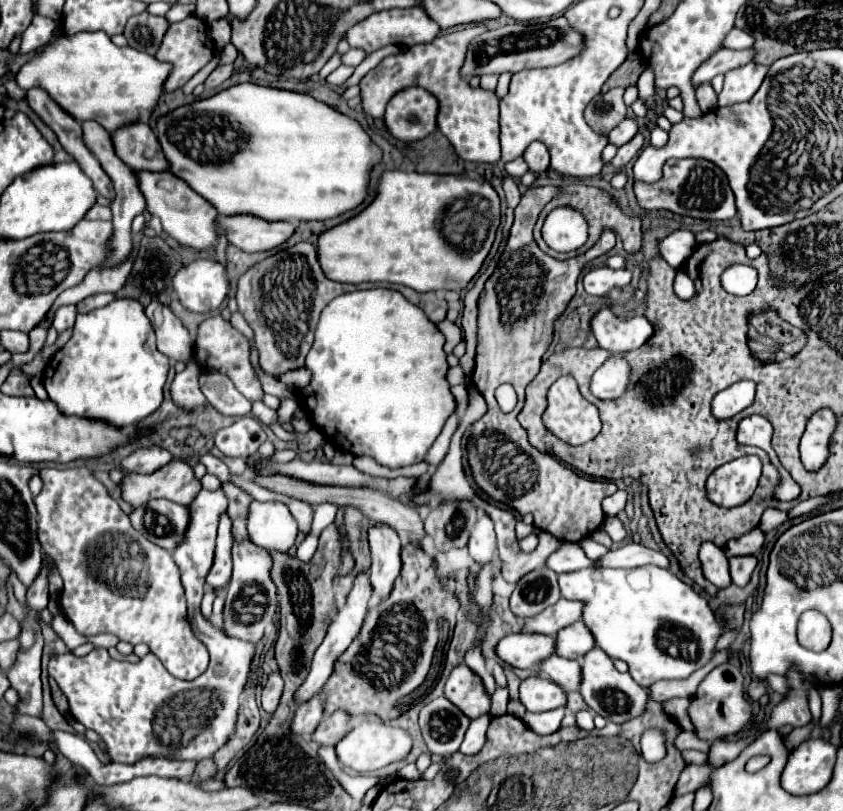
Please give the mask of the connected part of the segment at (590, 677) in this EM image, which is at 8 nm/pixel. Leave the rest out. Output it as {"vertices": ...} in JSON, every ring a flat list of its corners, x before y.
{"vertices":[[593,648,583,658,583,684,581,684,579,692,595,714,599,714,615,724,625,724,625,722,641,716,647,710,647,704,651,700,649,690,635,684,635,680,631,678,629,672,619,672,613,666,611,656,607,656,601,648]]}

